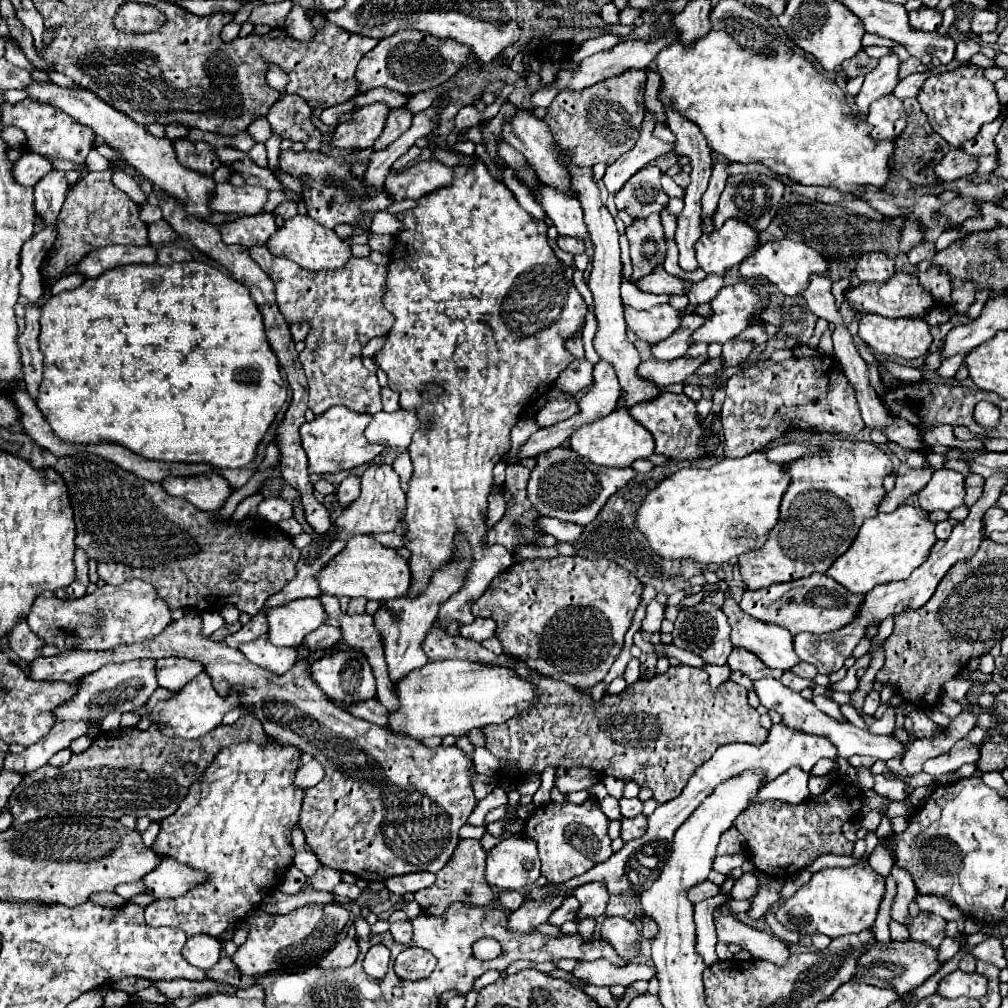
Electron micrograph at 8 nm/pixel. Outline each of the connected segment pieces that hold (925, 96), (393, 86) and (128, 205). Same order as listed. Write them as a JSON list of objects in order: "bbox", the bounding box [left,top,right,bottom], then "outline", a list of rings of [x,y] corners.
[{"bbox":[918,66,1000,148],"outline":[[[960,66],[940,76],[930,76],[918,94],[918,102],[922,112],[928,116],[932,130],[956,148],[972,140],[980,132],[982,124],[992,122],[1000,114],[994,84],[984,78],[984,70],[978,66]]]},{"bbox":[356,30,470,96],"outline":[[[402,30],[400,34],[382,38],[378,46],[360,60],[360,66],[356,70],[356,78],[360,82],[358,90],[366,92],[376,86],[386,86],[390,90],[398,90],[406,96],[412,96],[416,92],[428,90],[450,80],[458,72],[458,68],[468,60],[468,54],[470,48],[460,42],[432,38],[432,34],[424,32]]]},{"bbox":[40,170,148,280],"outline":[[[112,170],[104,172],[88,172],[82,182],[78,182],[66,196],[62,206],[58,226],[58,240],[54,242],[52,250],[46,254],[40,276],[42,280],[56,280],[68,266],[76,266],[80,258],[88,252],[110,246],[110,244],[128,244],[128,246],[144,246],[148,244],[148,230],[146,224],[138,218],[138,204],[132,202],[128,194],[118,190],[112,184]]]}]

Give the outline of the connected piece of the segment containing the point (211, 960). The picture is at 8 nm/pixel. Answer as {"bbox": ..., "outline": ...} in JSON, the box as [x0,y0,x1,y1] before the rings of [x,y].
{"bbox":[182,936,220,970],"outline":[[[192,936],[186,940],[182,948],[182,956],[196,968],[208,970],[212,968],[220,958],[220,940],[206,936]]]}

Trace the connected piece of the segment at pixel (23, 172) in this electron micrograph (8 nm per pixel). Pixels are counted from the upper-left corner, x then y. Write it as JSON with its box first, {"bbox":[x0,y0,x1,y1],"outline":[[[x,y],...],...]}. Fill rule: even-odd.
{"bbox":[14,152,52,186],"outline":[[[26,152],[16,164],[14,164],[14,178],[22,186],[36,186],[48,172],[52,170],[52,164],[48,158],[36,154],[36,152]]]}

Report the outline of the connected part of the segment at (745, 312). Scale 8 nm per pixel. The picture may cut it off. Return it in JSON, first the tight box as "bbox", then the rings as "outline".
{"bbox":[692,282,760,342],"outline":[[[738,282],[732,286],[724,286],[720,294],[712,300],[714,314],[706,318],[704,326],[700,326],[692,334],[692,342],[726,342],[738,336],[750,325],[750,320],[760,307],[758,290],[748,290],[748,284]]]}

